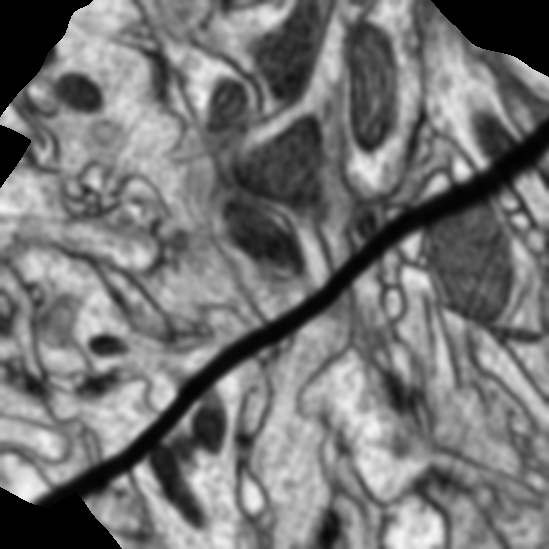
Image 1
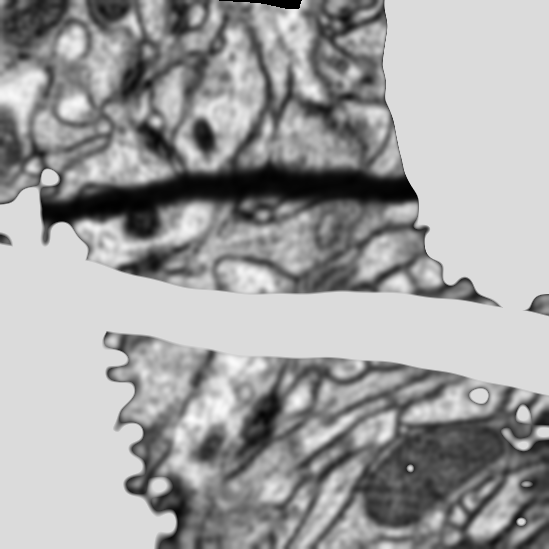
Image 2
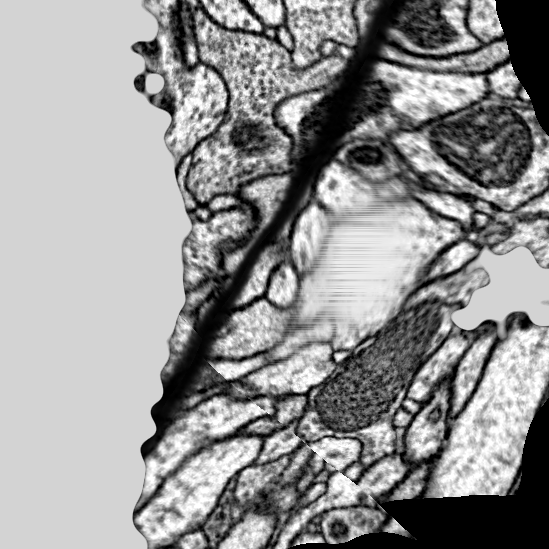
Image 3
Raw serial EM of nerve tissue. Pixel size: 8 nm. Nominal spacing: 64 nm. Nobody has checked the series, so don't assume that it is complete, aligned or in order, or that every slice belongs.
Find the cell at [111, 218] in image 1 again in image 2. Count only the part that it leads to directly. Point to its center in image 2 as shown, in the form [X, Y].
[342, 75]

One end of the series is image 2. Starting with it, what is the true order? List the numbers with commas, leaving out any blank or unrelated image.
2, 1, 3

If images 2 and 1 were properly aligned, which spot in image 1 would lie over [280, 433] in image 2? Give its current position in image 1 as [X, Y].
[419, 379]

